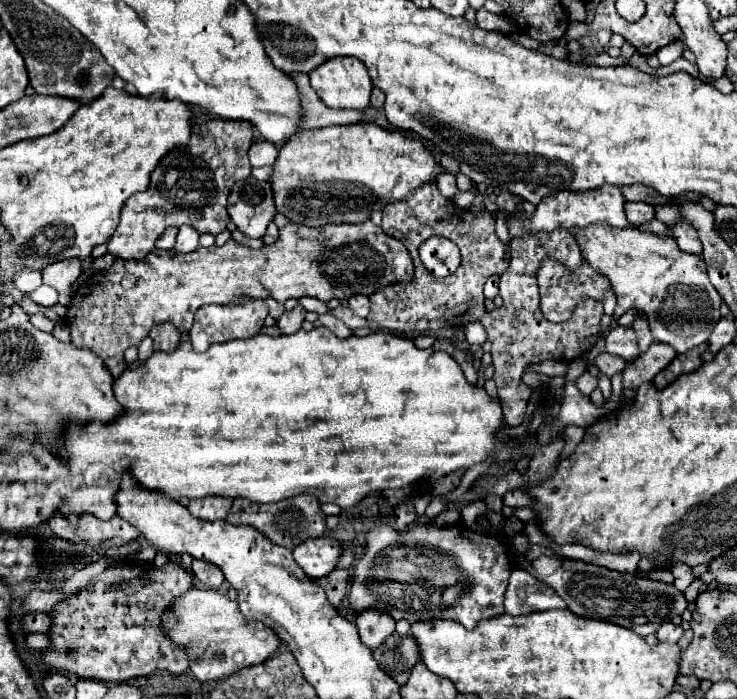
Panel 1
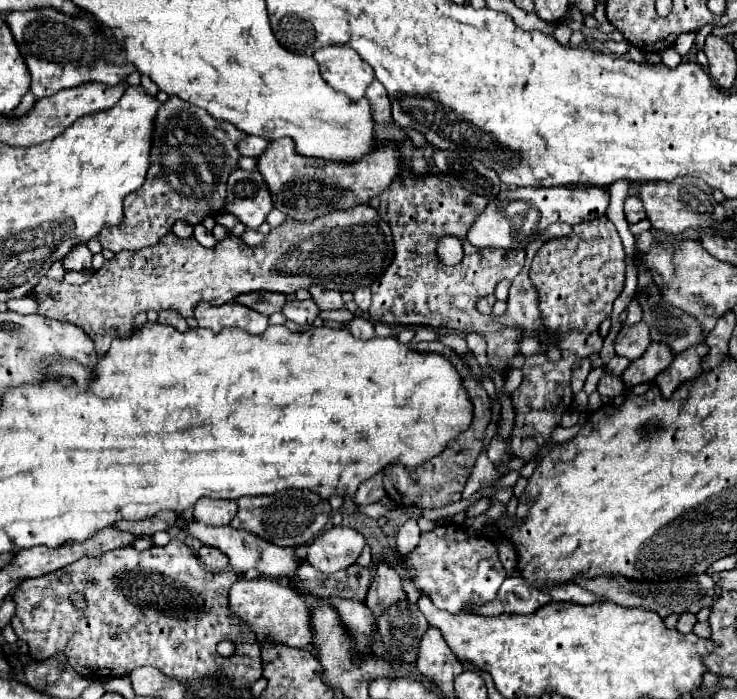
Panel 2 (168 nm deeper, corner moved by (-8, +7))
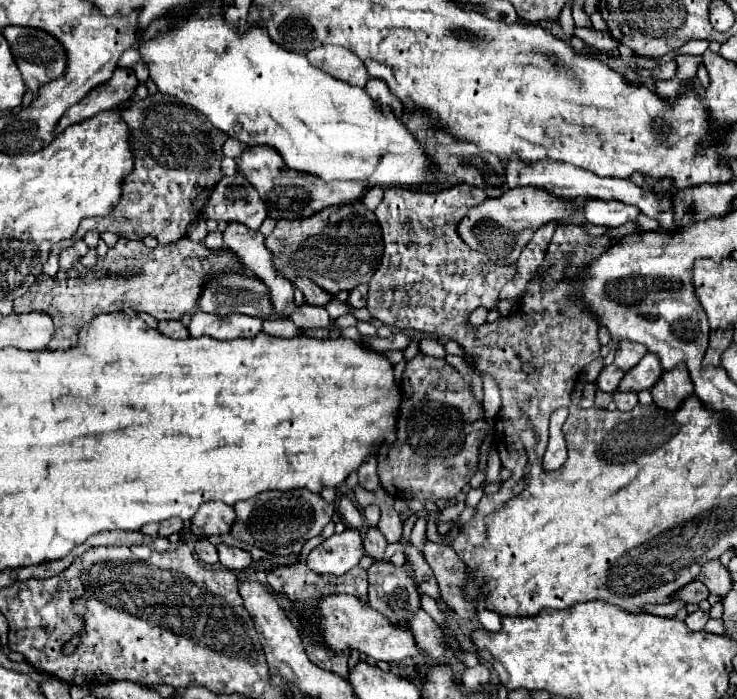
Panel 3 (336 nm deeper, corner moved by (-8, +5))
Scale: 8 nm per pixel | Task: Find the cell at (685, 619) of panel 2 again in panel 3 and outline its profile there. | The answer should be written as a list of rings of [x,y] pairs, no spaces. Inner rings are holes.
[[[699,608],[697,612],[693,612],[693,614],[687,616],[685,624],[687,624],[691,630],[703,630],[705,624],[707,624],[707,620],[709,620],[709,612],[705,612],[705,610]]]

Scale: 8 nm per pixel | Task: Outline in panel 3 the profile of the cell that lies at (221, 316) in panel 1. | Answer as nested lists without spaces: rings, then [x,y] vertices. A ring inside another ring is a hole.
[[[195,312],[187,330],[193,338],[211,336],[217,340],[233,340],[233,338],[251,338],[261,332],[261,318],[251,318],[243,314],[231,314],[225,318],[211,316],[205,312]]]

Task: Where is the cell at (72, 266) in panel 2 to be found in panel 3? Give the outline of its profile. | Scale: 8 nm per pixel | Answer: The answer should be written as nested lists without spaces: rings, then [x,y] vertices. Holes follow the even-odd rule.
[[[79,240],[79,242],[75,242],[73,246],[61,250],[61,252],[59,252],[59,266],[63,266],[63,268],[71,268],[79,258],[85,256],[87,250],[89,250],[89,248],[87,248],[87,244],[85,244],[83,240]]]

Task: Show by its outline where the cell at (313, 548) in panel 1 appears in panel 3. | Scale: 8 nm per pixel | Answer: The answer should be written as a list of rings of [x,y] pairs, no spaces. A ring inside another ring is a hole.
[[[347,528],[341,534],[333,534],[321,546],[313,548],[307,556],[307,566],[317,574],[341,576],[349,572],[365,556],[361,534]]]

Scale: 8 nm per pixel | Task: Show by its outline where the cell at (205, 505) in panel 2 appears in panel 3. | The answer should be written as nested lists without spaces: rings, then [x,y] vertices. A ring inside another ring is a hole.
[[[205,502],[191,520],[191,532],[199,538],[227,534],[235,522],[235,510],[225,502]]]

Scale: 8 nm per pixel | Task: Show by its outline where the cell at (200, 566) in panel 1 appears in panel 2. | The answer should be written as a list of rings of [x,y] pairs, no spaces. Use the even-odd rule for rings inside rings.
[[[203,546],[199,550],[199,558],[205,562],[205,566],[211,570],[211,572],[221,572],[229,566],[229,560],[223,552],[219,552],[217,548],[209,548],[209,546]]]

